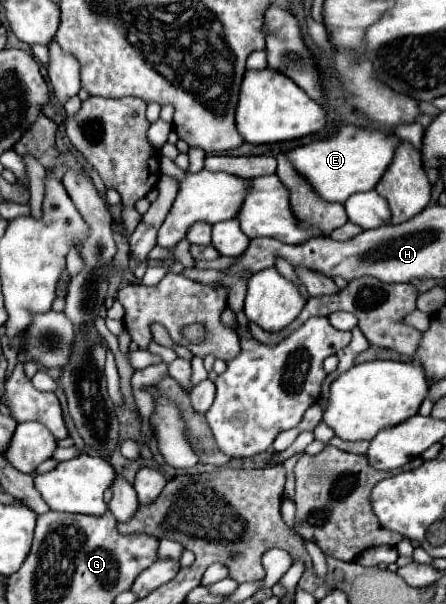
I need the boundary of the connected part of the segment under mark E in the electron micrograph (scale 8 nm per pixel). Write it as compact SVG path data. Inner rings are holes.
M341 126L333 138L315 140L287 152L287 160L293 170L309 182L317 196L325 202L345 202L355 192L373 190L385 168L393 158L393 150L399 144L395 134L383 134L379 130L365 130L355 126Z

